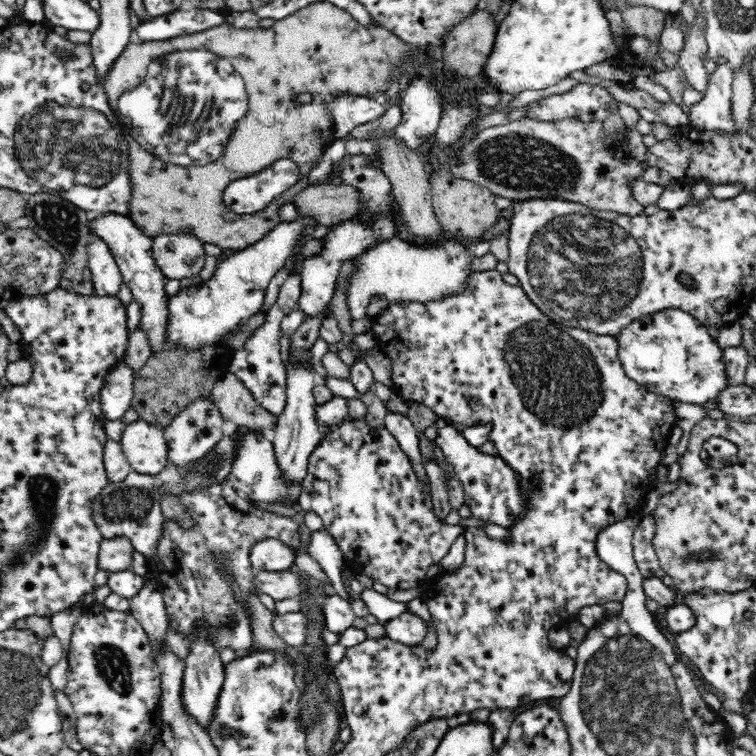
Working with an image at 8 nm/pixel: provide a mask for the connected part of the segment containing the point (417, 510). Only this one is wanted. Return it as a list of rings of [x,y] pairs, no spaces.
[[[361,418],[323,429],[325,436],[309,456],[299,507],[303,512],[312,510],[322,518],[324,530],[344,553],[344,567],[352,574],[366,574],[373,579],[374,587],[385,590],[396,589],[402,580],[425,583],[430,566],[440,563],[457,537],[469,531],[446,524],[434,515],[429,486],[424,486],[415,476],[410,459],[386,426],[372,428]]]

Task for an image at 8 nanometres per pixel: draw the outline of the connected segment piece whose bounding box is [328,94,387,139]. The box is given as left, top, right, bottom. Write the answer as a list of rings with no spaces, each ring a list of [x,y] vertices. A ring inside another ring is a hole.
[[[337,96],[328,104],[334,119],[334,136],[344,139],[359,124],[371,124],[385,112],[384,105],[366,96]]]

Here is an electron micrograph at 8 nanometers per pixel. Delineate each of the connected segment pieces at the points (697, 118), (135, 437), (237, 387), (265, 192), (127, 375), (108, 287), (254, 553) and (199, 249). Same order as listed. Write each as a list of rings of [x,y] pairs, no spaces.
[[[716,62],[716,69],[708,75],[708,90],[703,99],[689,106],[689,123],[704,130],[717,130],[724,136],[738,134],[732,115],[732,74],[725,62]]]
[[[144,419],[127,424],[120,443],[131,470],[138,473],[155,475],[168,463],[168,443],[163,429]]]
[[[229,371],[216,381],[211,398],[225,420],[231,420],[240,427],[247,426],[251,430],[266,430],[270,433],[276,428],[278,417],[262,408],[244,383]]]
[[[280,158],[252,176],[232,180],[223,190],[224,204],[238,214],[255,214],[296,184],[298,175],[293,160]]]
[[[124,360],[105,376],[104,387],[100,390],[100,403],[106,420],[118,420],[131,408],[134,377],[132,367]]]
[[[90,234],[92,241],[86,246],[88,254],[88,267],[92,273],[94,283],[94,295],[116,297],[120,286],[123,284],[116,260],[110,251],[110,247],[95,234]]]
[[[265,539],[252,544],[250,563],[256,571],[282,572],[293,570],[295,551],[280,540]]]
[[[162,233],[152,241],[152,257],[168,279],[198,275],[206,264],[205,242],[194,233]]]

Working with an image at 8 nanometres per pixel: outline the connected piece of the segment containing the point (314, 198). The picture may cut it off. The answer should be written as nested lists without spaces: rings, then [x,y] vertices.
[[[329,182],[304,188],[292,203],[300,208],[300,216],[312,215],[318,225],[332,226],[356,216],[362,197],[352,185],[337,186]]]

